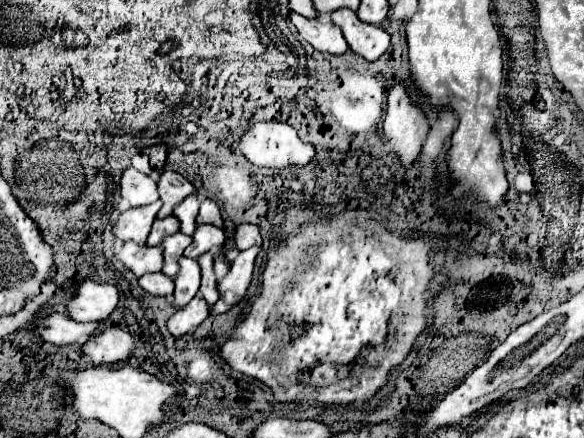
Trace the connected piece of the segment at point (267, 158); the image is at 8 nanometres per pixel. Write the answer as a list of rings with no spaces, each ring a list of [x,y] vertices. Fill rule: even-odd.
[[[259,121],[239,139],[241,155],[259,167],[289,167],[307,165],[315,149],[297,137],[297,131],[285,123]]]

